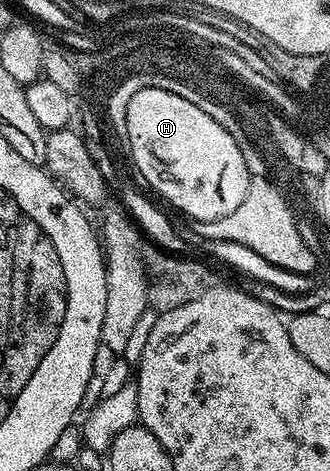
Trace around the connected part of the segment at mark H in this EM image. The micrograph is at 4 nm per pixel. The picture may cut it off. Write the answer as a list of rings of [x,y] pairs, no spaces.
[[[143,88],[141,92],[135,93],[127,107],[124,137],[129,140],[136,173],[141,173],[155,193],[162,194],[175,209],[182,210],[193,222],[218,219],[226,211],[235,211],[243,201],[243,196],[247,196],[251,174],[239,152],[239,145],[232,139],[230,132],[223,128],[223,124],[217,123],[202,109],[191,104],[190,100],[183,100],[181,96],[161,88]]]

